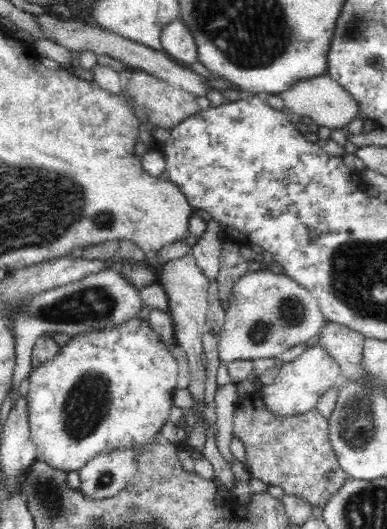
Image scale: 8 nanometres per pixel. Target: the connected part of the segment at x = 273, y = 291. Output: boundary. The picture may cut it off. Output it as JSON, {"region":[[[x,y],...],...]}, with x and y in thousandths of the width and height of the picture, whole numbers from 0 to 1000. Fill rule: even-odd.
{"region":[[[687,510],[628,518],[602,537],[579,616],[561,637],[566,684],[718,679],[755,654],[824,631],[840,609],[817,560],[734,516]]]}

